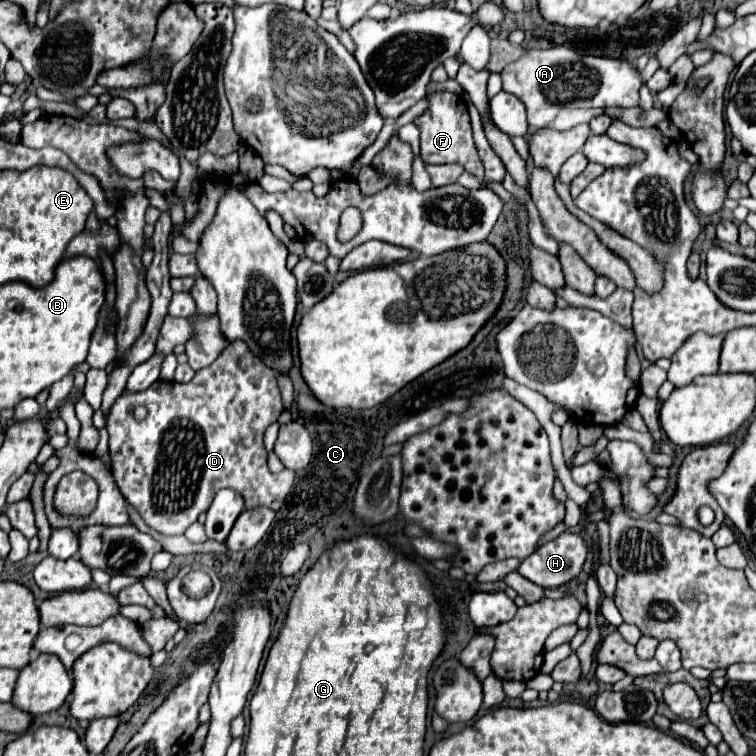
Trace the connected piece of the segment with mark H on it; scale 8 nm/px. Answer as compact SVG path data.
M561 534L525 558L517 572L543 588L557 588L581 572L585 558L585 540L579 534Z

